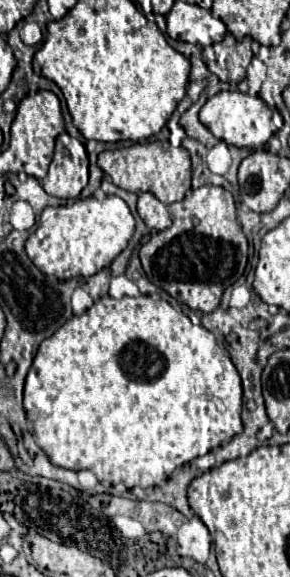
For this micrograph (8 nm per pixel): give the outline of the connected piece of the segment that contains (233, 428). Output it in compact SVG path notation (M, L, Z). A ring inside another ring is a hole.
M109 295L101 297L83 315L71 317L61 329L57 329L57 333L53 333L49 339L45 339L39 345L39 351L37 351L33 365L31 365L27 379L25 379L23 406L33 421L37 445L47 453L47 457L53 465L73 469L73 471L89 469L97 475L97 479L101 483L103 481L111 483L111 485L123 483L127 489L131 489L135 485L141 489L155 487L155 485L163 483L175 469L183 467L185 463L189 463L195 457L209 453L211 449L219 447L221 443L231 441L235 435L239 435L243 431L243 423L241 423L241 409L243 409L241 379L237 375L235 365L229 359L227 349L221 347L217 343L217 339L213 337L213 333L207 331L203 325L193 325L191 319L183 311L173 309L163 299L153 301L149 295L121 297L121 299L113 299Z

